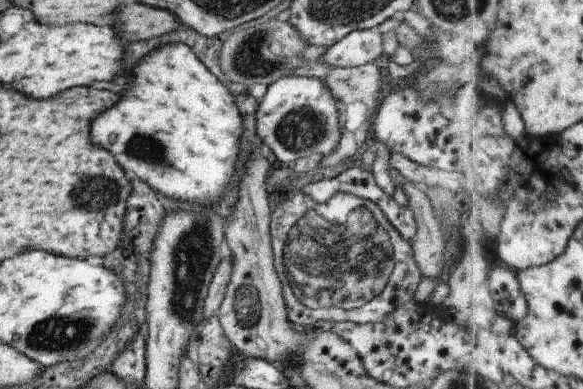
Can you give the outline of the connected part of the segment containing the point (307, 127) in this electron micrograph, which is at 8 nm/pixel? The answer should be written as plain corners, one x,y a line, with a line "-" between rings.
288,76
276,80
258,104
255,119
263,146
283,164
299,162
313,154
327,156
337,148
342,136
336,100
319,78

